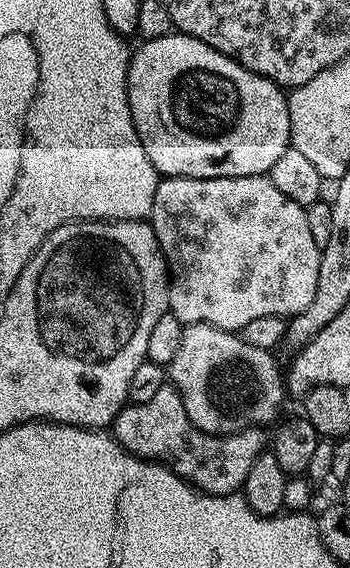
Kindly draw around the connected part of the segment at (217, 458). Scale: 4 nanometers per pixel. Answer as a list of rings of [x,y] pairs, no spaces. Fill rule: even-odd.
[[[172,385],[160,389],[160,393],[156,393],[156,397],[150,398],[149,401],[130,403],[123,407],[112,424],[112,434],[125,451],[132,452],[139,459],[152,459],[155,463],[162,463],[186,480],[191,487],[199,491],[207,491],[210,495],[233,495],[241,492],[252,465],[256,465],[256,457],[260,457],[267,446],[266,433],[265,430],[249,427],[237,431],[234,435],[209,435],[208,432],[192,425],[182,404],[180,393]]]

